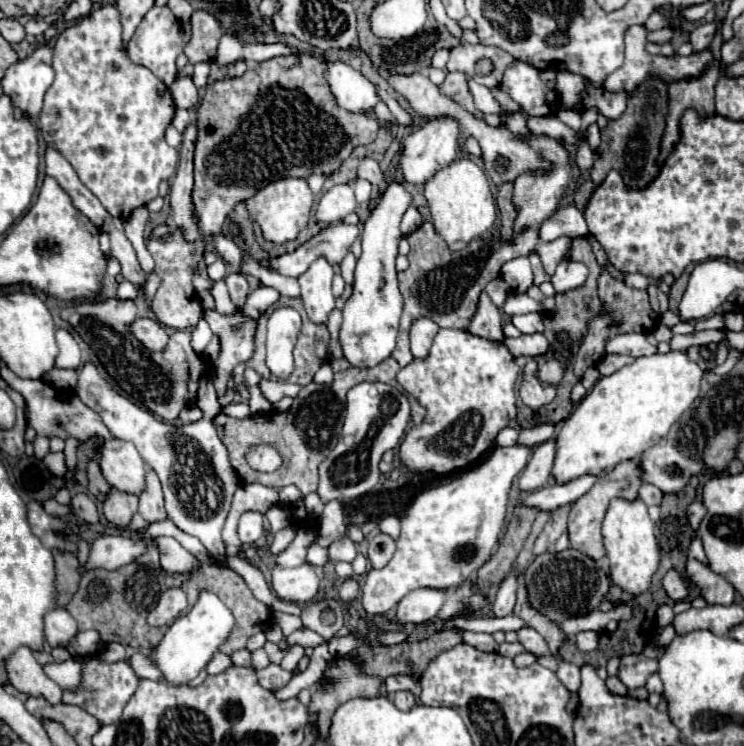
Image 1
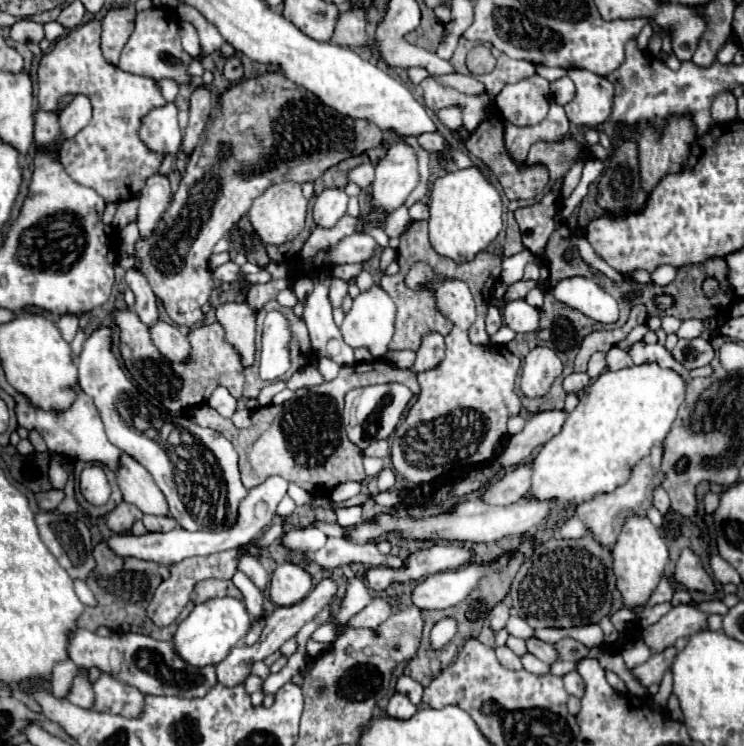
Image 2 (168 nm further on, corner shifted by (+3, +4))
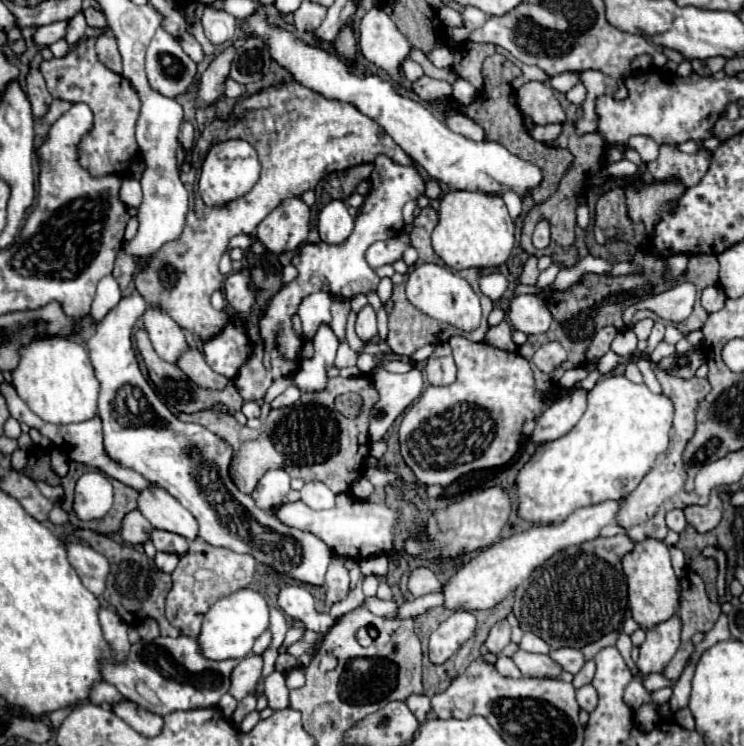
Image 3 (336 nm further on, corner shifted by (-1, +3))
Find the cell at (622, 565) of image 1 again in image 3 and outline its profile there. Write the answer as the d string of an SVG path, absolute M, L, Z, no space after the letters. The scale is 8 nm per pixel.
M646 538L642 542L636 542L634 550L624 554L622 558L626 582L628 582L628 602L632 608L632 618L640 624L640 628L648 630L654 624L660 624L662 620L668 620L676 614L678 604L678 580L670 564L670 550L662 540Z

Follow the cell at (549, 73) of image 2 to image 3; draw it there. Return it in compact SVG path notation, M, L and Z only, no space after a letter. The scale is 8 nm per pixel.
M562 72L562 74L556 74L550 78L550 86L558 92L568 92L576 82L578 82L576 72Z

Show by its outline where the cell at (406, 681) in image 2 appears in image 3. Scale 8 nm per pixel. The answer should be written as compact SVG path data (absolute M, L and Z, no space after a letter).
M410 694L406 704L420 722L426 720L426 716L430 714L430 698L426 694Z

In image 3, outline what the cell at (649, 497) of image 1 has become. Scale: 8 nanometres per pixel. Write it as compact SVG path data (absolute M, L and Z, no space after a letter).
M670 510L670 512L666 512L666 524L668 524L670 530L674 530L674 532L682 532L684 526L686 526L684 512L682 512L682 510Z

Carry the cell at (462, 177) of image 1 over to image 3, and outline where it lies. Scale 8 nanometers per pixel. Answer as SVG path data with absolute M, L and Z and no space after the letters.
M450 190L440 196L438 226L432 232L432 246L446 266L456 272L464 268L500 266L510 258L514 230L514 220L500 196L480 190Z

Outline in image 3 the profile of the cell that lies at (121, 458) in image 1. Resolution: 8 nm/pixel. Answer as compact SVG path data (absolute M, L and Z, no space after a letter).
M150 484L148 488L140 490L138 510L150 520L154 528L176 532L186 538L198 536L198 524L194 516L190 516L190 512L158 484Z

